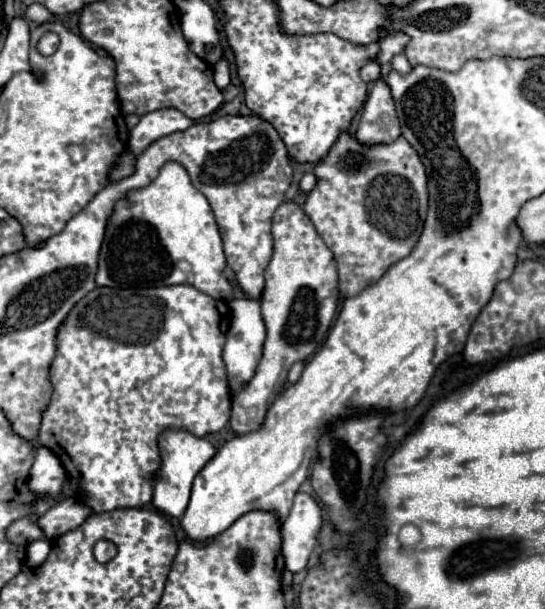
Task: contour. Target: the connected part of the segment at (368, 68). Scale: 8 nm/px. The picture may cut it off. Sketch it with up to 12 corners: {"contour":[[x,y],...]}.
{"contour":[[369,60],[361,68],[361,78],[369,84],[381,78],[379,64]]}

